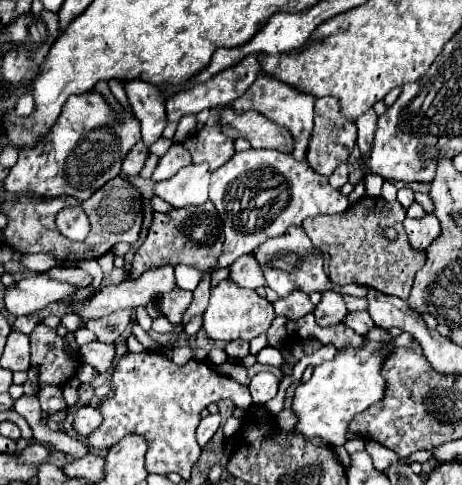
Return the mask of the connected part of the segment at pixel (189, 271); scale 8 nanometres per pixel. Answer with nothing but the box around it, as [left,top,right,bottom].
[175,265,206,291]

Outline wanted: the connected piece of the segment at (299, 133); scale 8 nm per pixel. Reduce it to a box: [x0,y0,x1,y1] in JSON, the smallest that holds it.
[227,74,317,140]

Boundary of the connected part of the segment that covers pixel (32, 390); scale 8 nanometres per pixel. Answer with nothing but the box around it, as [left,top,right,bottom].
[23,368,39,396]

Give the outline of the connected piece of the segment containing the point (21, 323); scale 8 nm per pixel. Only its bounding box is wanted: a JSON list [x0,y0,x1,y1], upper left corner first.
[13,316,41,334]

